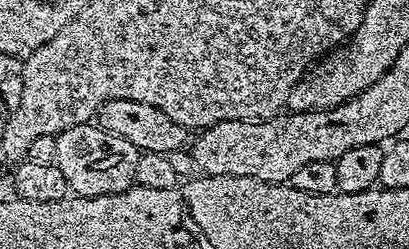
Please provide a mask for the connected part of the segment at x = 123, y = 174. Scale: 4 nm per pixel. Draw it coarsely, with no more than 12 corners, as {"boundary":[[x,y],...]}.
{"boundary":[[98,124],[56,135],[77,198],[132,189],[141,153]]}

